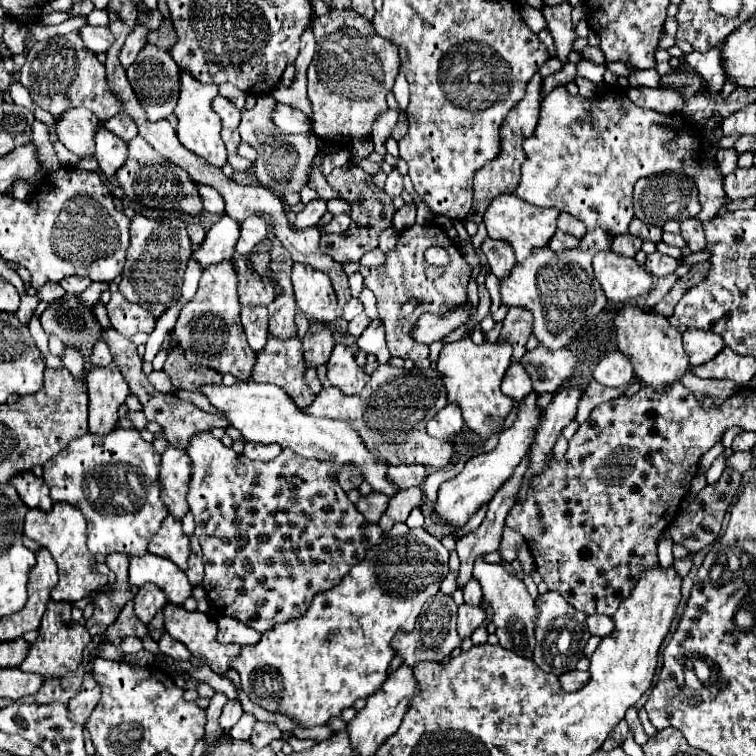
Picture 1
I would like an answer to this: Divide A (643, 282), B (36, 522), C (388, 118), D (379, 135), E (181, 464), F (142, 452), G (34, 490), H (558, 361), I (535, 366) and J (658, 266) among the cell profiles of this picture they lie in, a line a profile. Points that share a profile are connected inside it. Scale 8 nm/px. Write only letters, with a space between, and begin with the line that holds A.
A
B
C D
E
F
G
H I
J

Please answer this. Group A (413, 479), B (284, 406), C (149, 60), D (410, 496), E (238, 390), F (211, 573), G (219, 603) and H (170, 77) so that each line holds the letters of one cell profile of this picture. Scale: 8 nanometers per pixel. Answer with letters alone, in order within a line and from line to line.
A
B E
C H
D
F G

